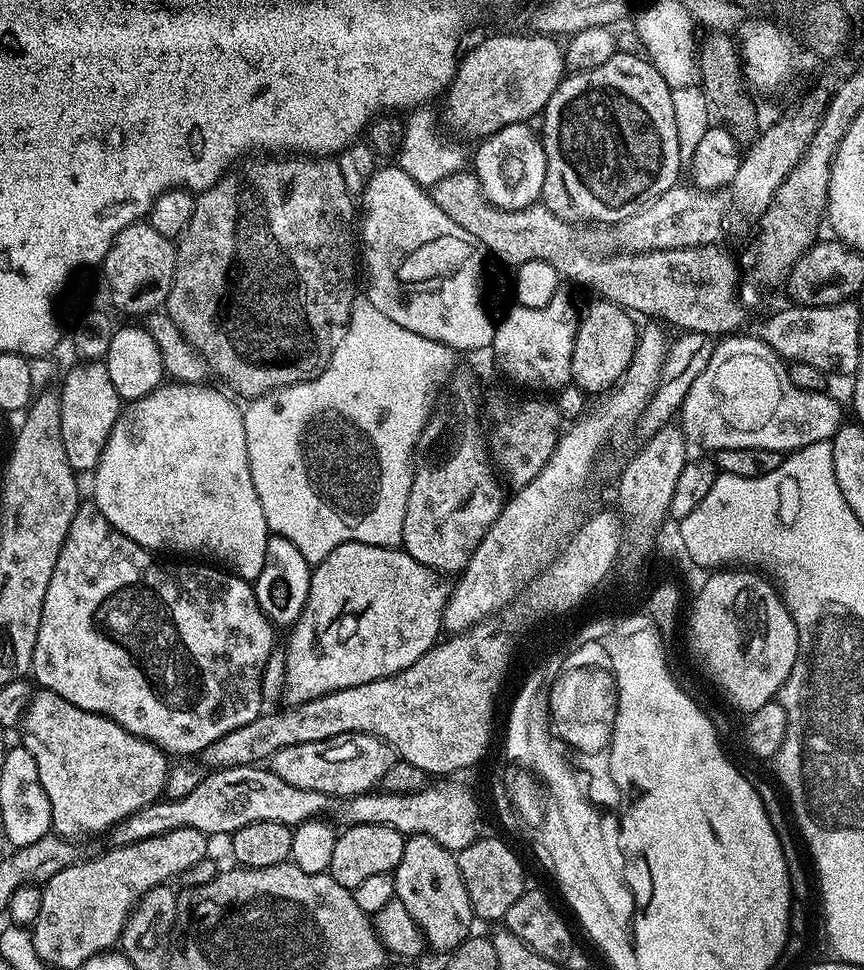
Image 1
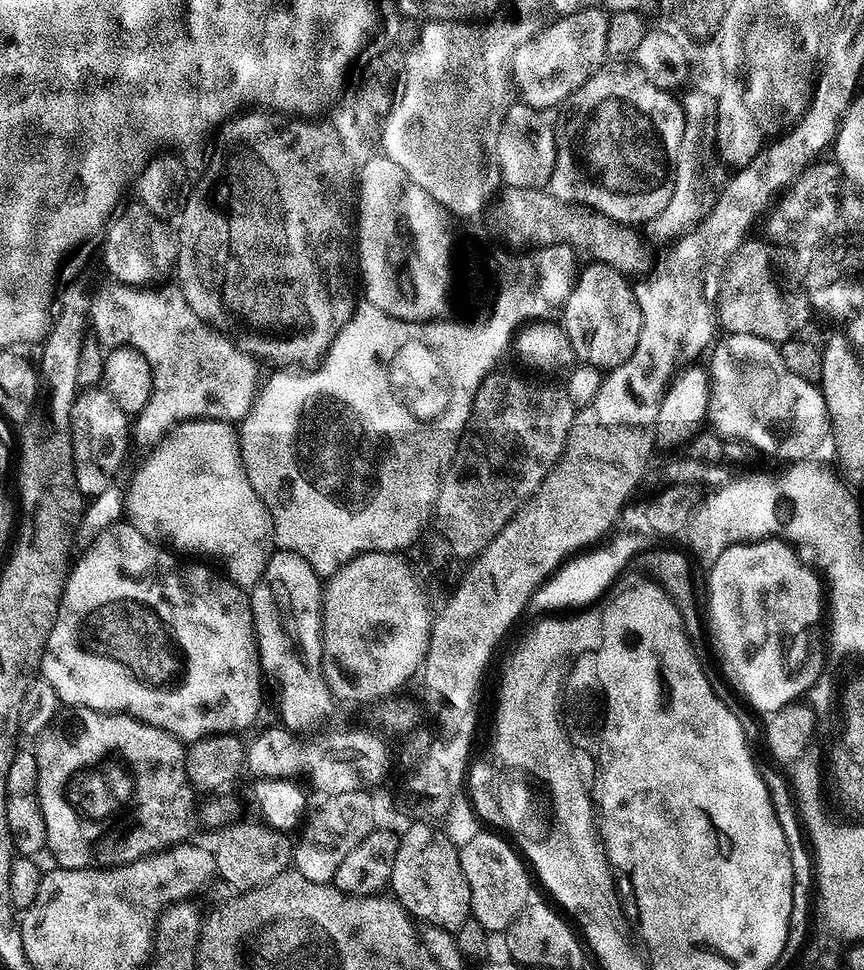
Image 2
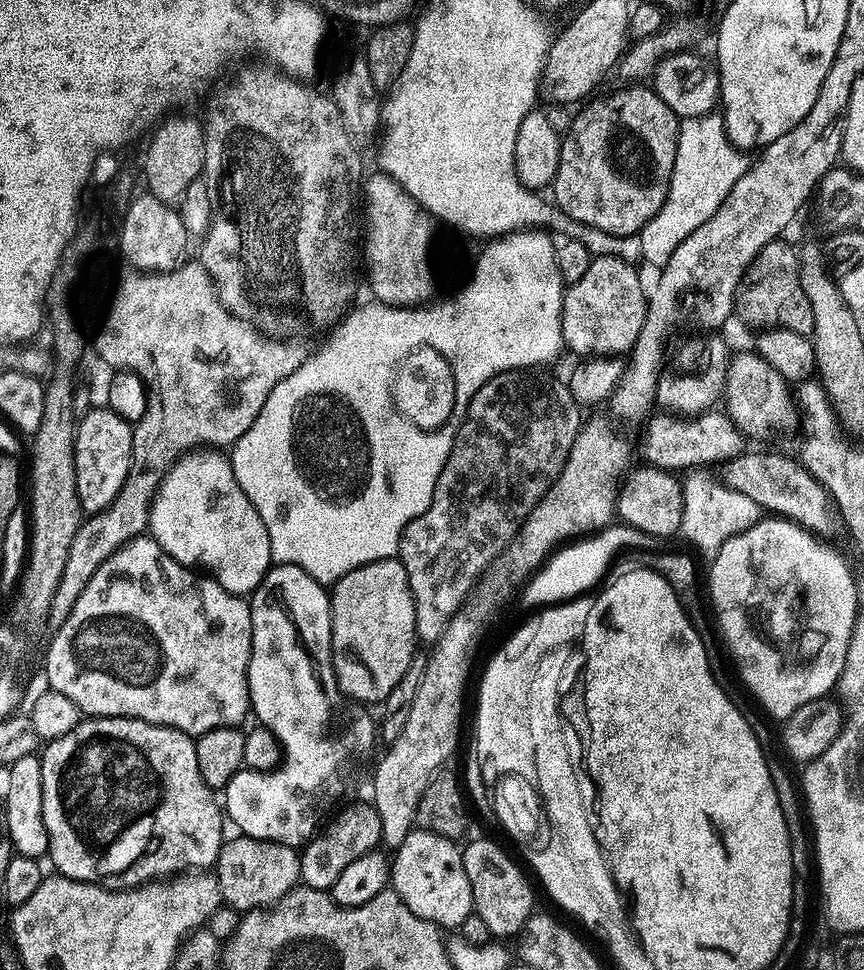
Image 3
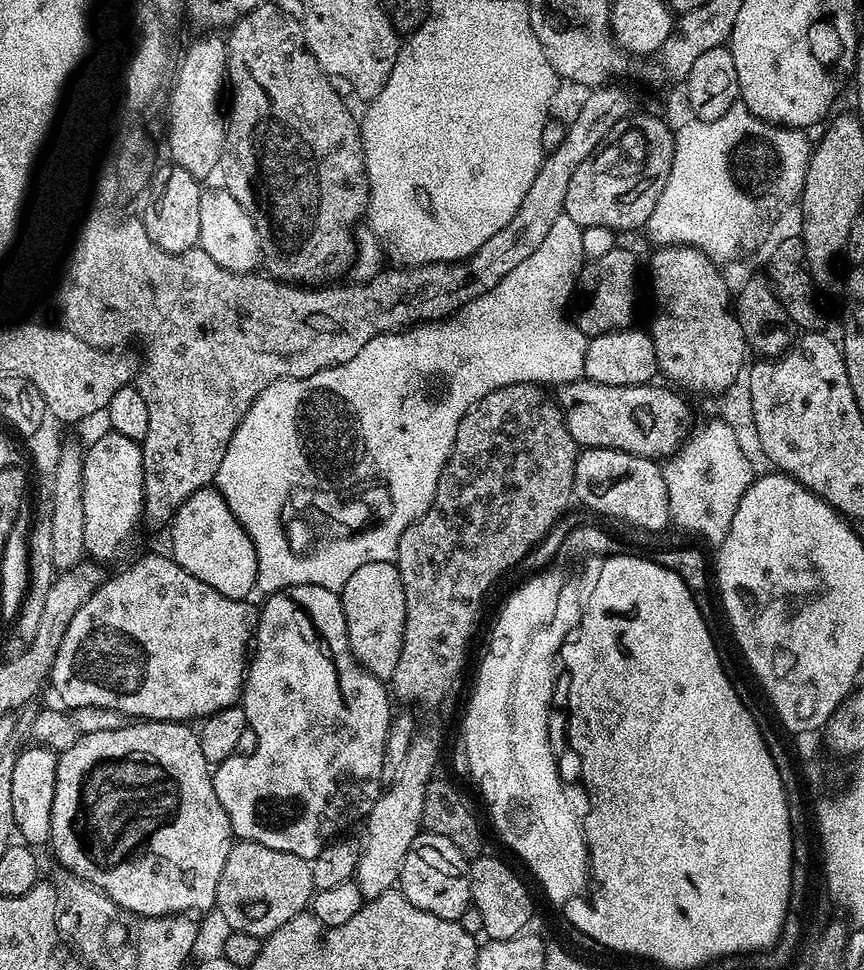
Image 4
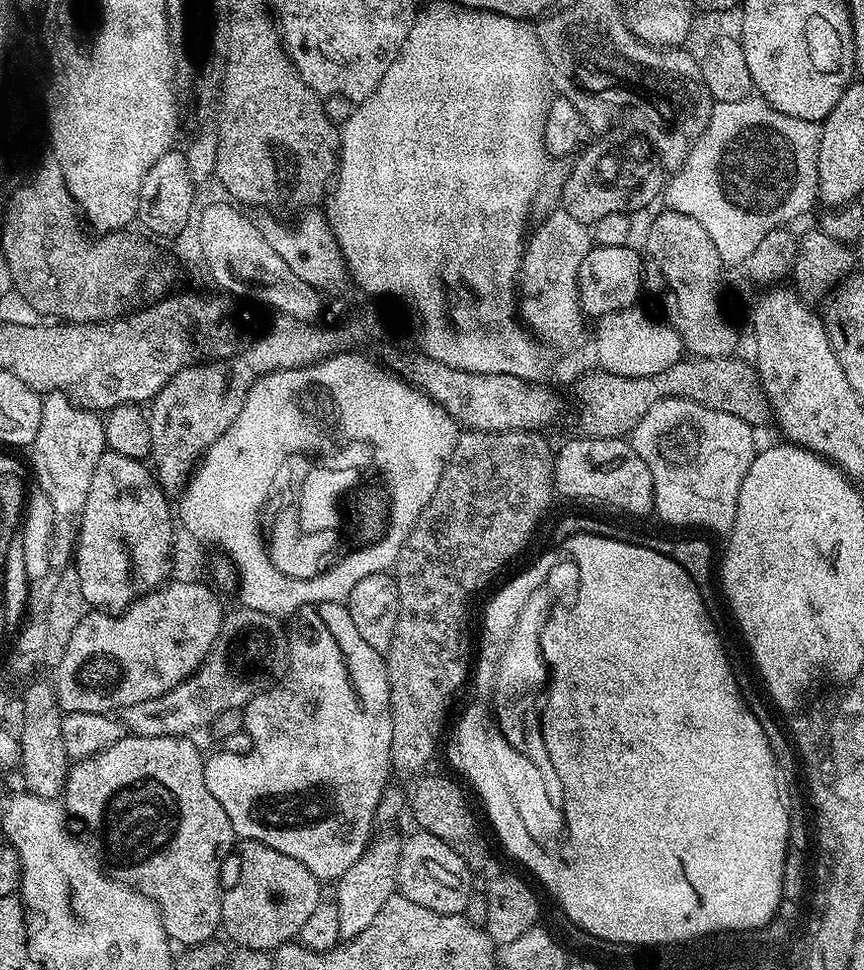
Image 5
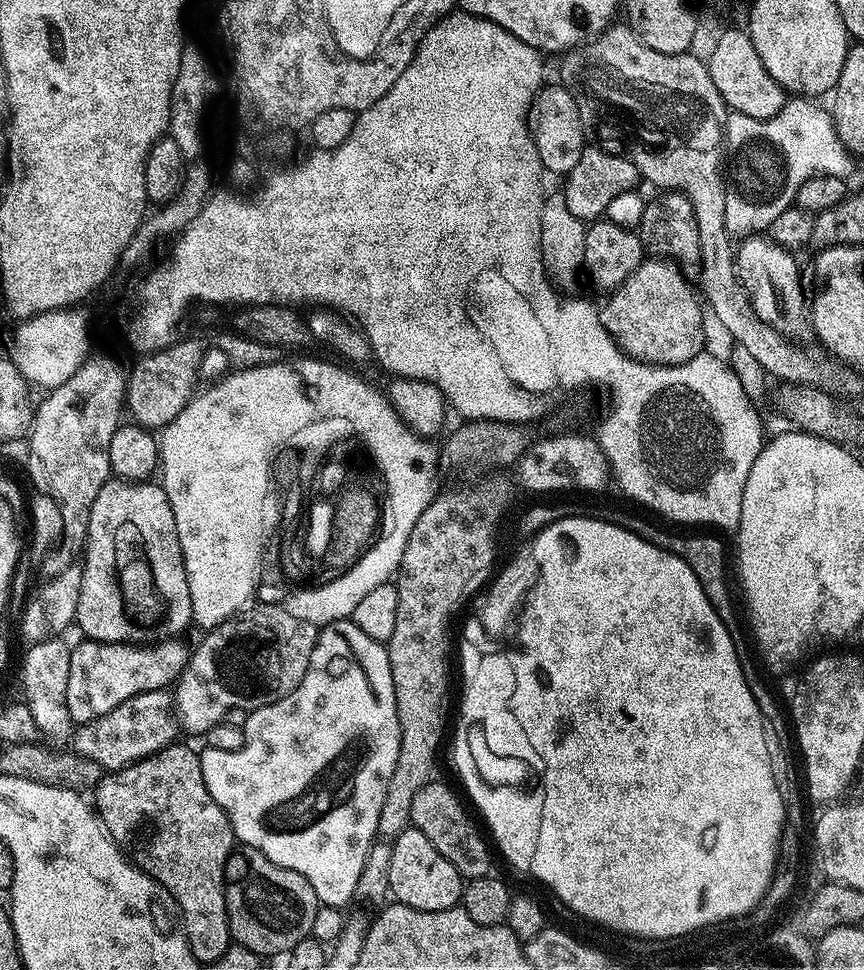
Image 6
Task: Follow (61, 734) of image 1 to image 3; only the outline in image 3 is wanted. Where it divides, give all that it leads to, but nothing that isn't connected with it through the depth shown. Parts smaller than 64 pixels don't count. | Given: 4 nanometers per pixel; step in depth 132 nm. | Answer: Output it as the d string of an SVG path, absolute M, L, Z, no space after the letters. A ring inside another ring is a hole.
M131 716L84 718L78 726L74 726L74 730L70 730L70 734L62 734L62 738L47 741L39 757L42 766L42 818L46 822L48 835L47 855L52 856L52 864L56 867L53 869L59 875L71 880L102 882L105 888L127 890L149 882L172 878L177 874L187 873L189 870L208 870L215 865L220 847L224 845L226 839L226 833L224 833L226 816L222 811L222 804L217 793L202 778L202 770L198 770L195 739L186 735L185 732L180 732L176 728L167 728L161 724L151 724L145 720L134 720Z

